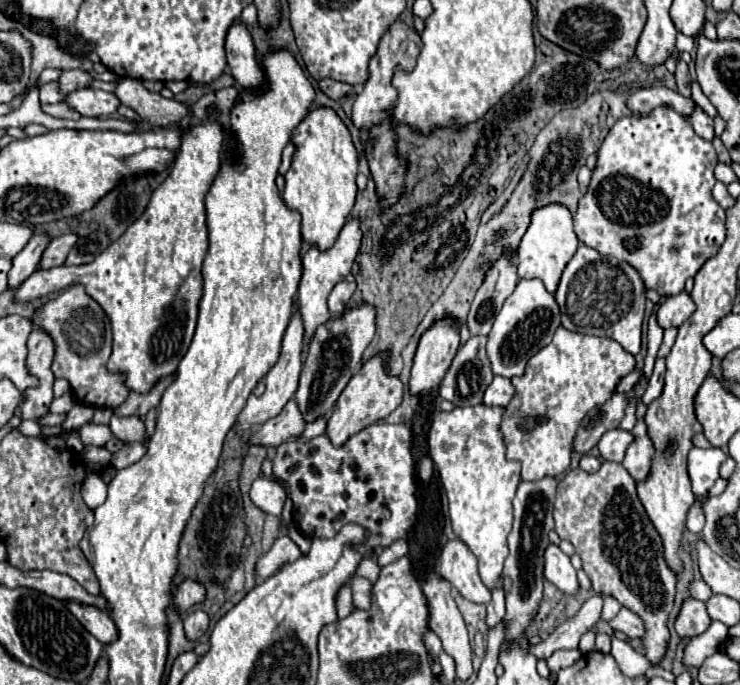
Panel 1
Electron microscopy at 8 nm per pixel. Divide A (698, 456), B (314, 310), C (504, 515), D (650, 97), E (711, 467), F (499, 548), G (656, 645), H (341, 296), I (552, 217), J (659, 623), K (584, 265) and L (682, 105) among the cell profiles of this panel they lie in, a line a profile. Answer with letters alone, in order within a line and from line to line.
A E
B
C F
D L
G J
H
I
K

